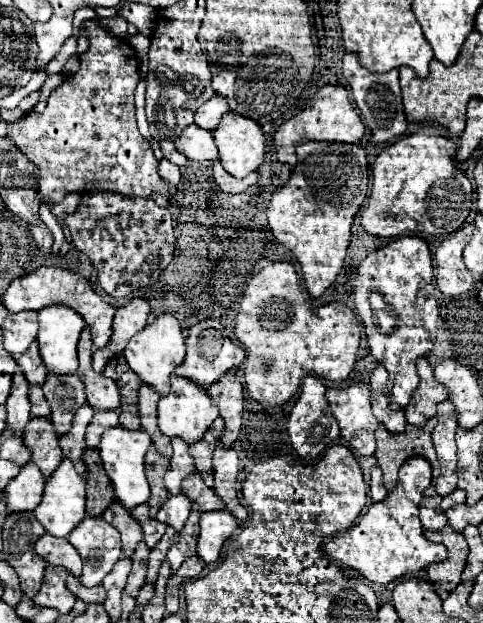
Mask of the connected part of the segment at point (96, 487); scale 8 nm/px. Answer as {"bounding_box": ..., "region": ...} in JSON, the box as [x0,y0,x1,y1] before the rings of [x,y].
{"bounding_box":[83,450,115,516],"region":[[[85,450],[83,462],[87,464],[87,514],[101,516],[105,508],[115,500],[111,480],[103,472],[99,450]]]}

